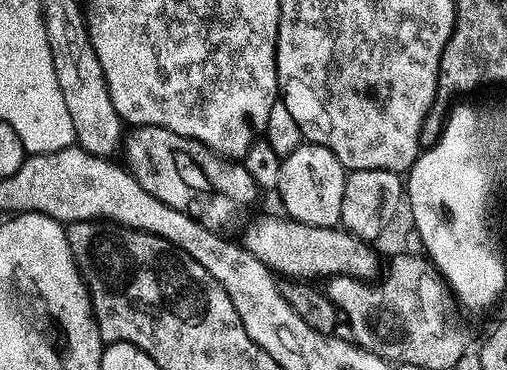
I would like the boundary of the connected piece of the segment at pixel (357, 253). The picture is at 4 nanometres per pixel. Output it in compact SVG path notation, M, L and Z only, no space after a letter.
M287 216L280 217L260 217L257 221L252 221L248 225L248 230L244 233L242 244L244 248L254 255L265 267L272 270L273 273L284 279L316 279L312 277L324 277L331 279L333 277L358 277L361 279L372 279L376 272L379 274L380 261L376 258L376 253L371 244L365 243L358 237L343 228L338 229L319 229L303 225L297 221L289 219Z

